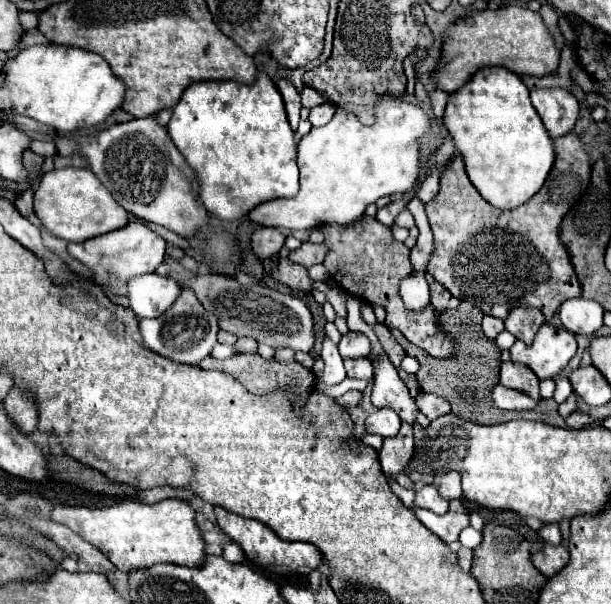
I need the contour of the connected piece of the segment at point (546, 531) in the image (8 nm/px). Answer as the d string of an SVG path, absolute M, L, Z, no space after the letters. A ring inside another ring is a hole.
M544 525L538 533L540 533L540 537L542 537L546 543L550 543L550 545L562 543L562 535L560 535L558 525Z

